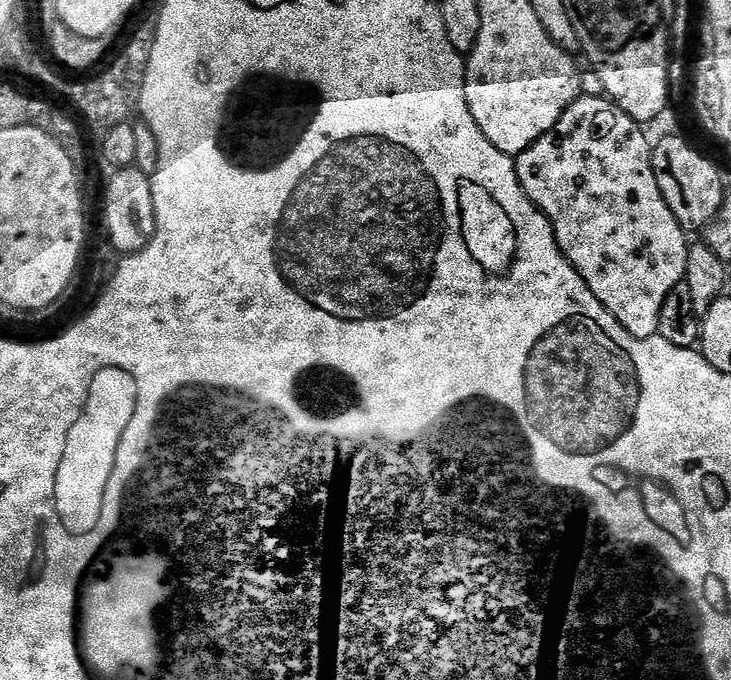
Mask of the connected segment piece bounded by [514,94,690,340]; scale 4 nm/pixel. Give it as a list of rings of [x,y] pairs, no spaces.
[[[582,94],[572,105],[565,110],[562,118],[550,129],[542,138],[538,138],[527,148],[515,157],[514,163],[516,173],[520,179],[520,185],[524,187],[524,192],[532,199],[532,203],[552,221],[552,228],[556,232],[556,240],[560,244],[560,249],[564,251],[564,256],[572,265],[576,267],[576,273],[590,286],[590,290],[619,320],[620,325],[629,332],[630,335],[645,340],[647,336],[657,335],[659,330],[660,315],[663,304],[667,301],[667,296],[676,286],[688,275],[688,249],[690,239],[686,233],[685,225],[681,224],[672,210],[656,177],[656,165],[654,163],[654,144],[648,141],[648,136],[643,132],[641,125],[630,114],[626,114],[616,105],[616,101],[607,95],[588,96]]]

